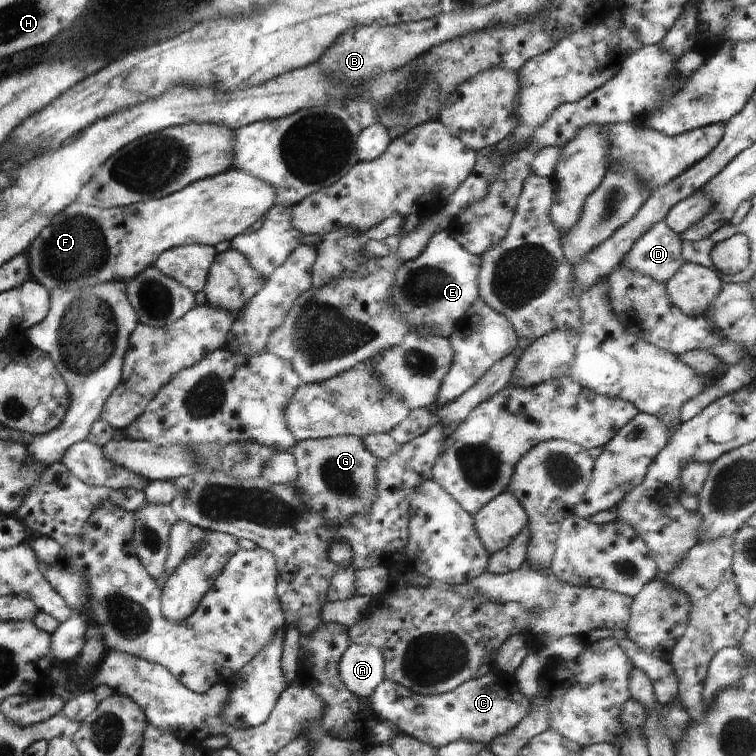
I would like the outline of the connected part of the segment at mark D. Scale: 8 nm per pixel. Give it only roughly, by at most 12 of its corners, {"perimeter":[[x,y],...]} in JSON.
{"perimeter":[[661,220],[620,266],[667,283],[685,263],[679,235]]}

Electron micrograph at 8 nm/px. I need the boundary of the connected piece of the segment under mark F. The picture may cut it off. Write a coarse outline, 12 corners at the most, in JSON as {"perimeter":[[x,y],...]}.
{"perimeter":[[242,170],[103,209],[29,246],[48,292],[133,279],[165,250],[247,232],[276,189]]}

